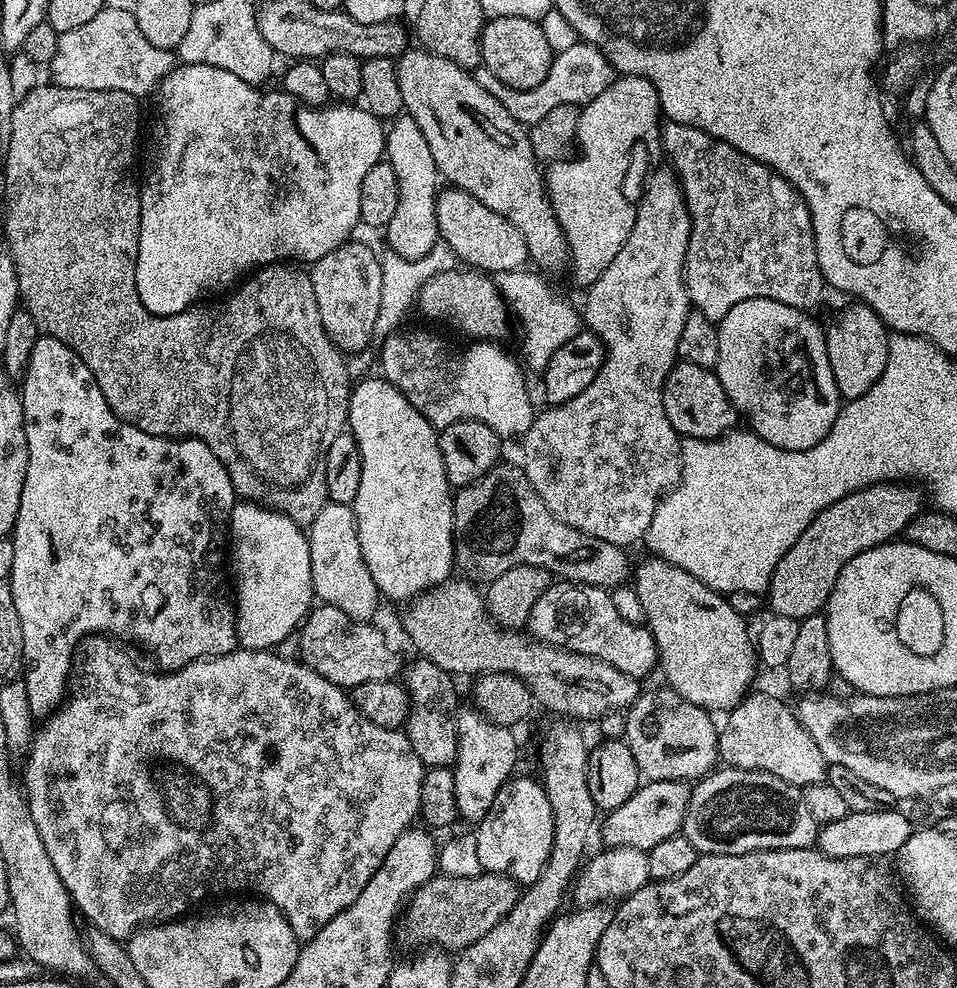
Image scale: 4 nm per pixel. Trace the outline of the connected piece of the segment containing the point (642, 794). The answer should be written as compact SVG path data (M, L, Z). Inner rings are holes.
M649 780L641 783L640 789L622 806L603 817L598 836L610 848L637 848L649 852L658 842L677 835L684 827L686 806L690 802L691 787L683 780ZM601 827L601 828L600 828Z

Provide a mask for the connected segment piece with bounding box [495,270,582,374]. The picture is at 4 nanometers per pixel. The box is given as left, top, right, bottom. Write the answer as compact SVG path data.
M517 270L515 272L501 272L495 277L497 288L508 301L511 315L520 319L520 328L524 331L524 356L522 360L529 369L536 371L536 374L543 373L545 366L554 358L554 350L570 338L574 338L582 331L582 316L568 300L555 296L548 289L548 284L543 275L531 276L528 270Z

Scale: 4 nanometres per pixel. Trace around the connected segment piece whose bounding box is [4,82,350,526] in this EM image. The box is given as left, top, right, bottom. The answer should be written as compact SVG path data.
M51 82L45 84L45 88L32 88L21 100L19 97L15 101L12 115L7 117L6 120L6 124L8 124L8 157L4 160L4 236L8 239L6 252L12 256L14 269L17 271L18 290L20 291L19 303L30 314L30 318L34 318L34 322L38 325L43 335L58 338L58 342L70 346L70 350L74 350L74 354L78 354L78 358L82 358L82 362L86 362L86 366L90 366L90 374L94 374L94 382L98 382L98 390L102 390L102 398L106 398L110 410L122 422L126 422L130 426L134 426L151 436L201 440L203 444L210 446L210 450L214 450L218 462L222 462L222 466L226 466L226 470L230 474L230 482L234 486L236 495L241 501L263 504L265 508L273 508L276 512L286 514L294 523L301 526L311 524L314 518L318 518L318 510L322 510L322 506L329 503L328 491L326 490L326 454L330 450L330 445L334 443L334 438L338 438L345 431L348 423L348 398L350 395L348 368L344 365L346 356L345 353L337 348L333 340L328 337L326 330L322 326L322 314L318 314L318 301L314 298L314 286L312 285L311 275L307 271L299 272L296 266L289 266L287 263L277 262L259 269L255 274L249 275L235 291L228 294L233 294L233 296L226 297L221 304L200 302L173 316L155 316L154 314L150 314L150 310L146 310L146 306L142 306L142 302L138 298L138 290L136 289L138 234L140 233L140 184L138 180L132 177L131 172L132 163L136 160L136 139L140 136L141 101L137 97L126 94L122 90L74 90L73 88L60 88Z

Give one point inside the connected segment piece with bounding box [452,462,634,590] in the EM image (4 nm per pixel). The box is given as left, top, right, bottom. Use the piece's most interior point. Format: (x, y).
(499, 522)

